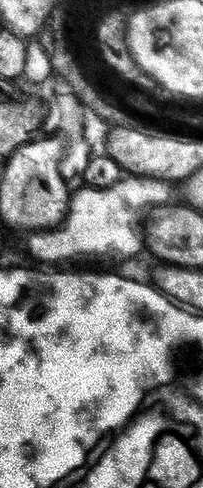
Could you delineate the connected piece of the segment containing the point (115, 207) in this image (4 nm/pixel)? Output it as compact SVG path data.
M123 177L116 188L104 188L92 190L82 188L75 193L70 200L70 212L66 215L66 221L61 226L50 231L33 233L30 240L30 254L38 262L54 262L57 258L72 258L76 254L90 254L93 250L108 250L122 256L138 256L144 250L144 234L138 231L138 213L146 210L149 206L162 206L170 198L169 190L163 185L164 182L155 180L153 177Z

